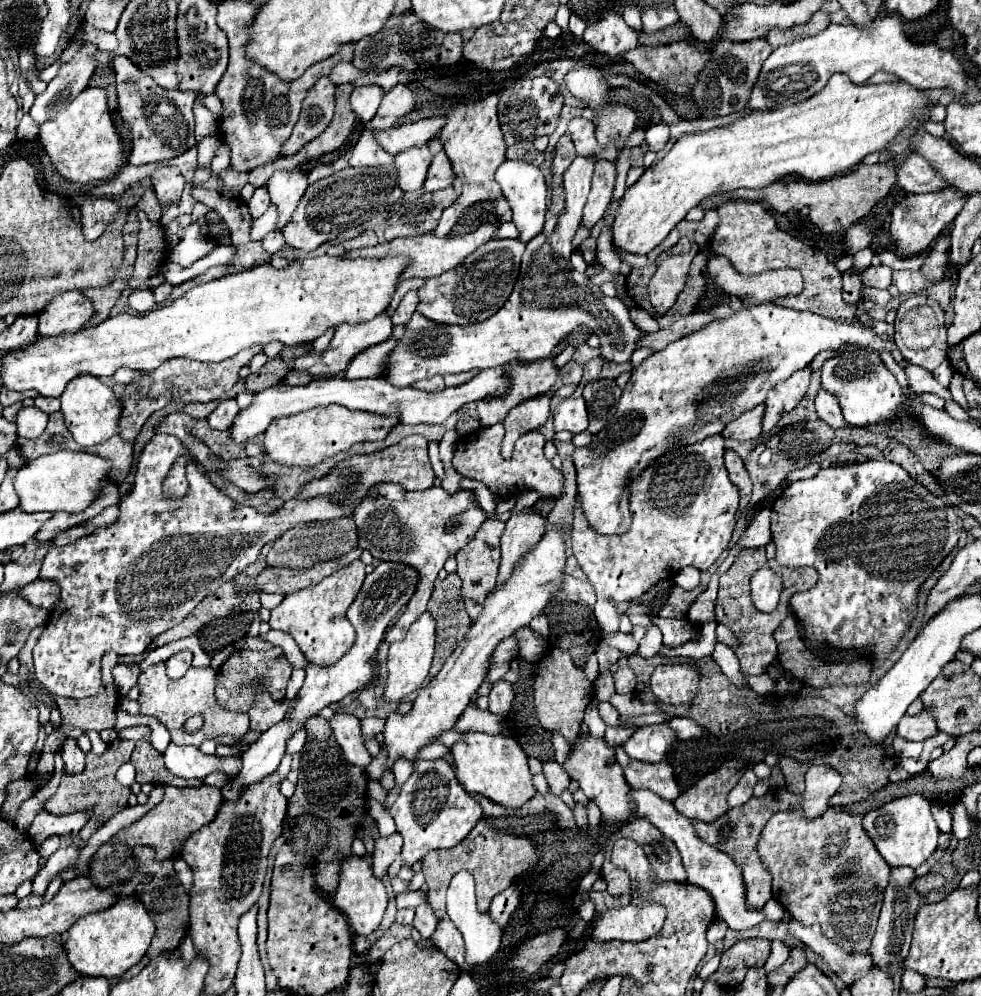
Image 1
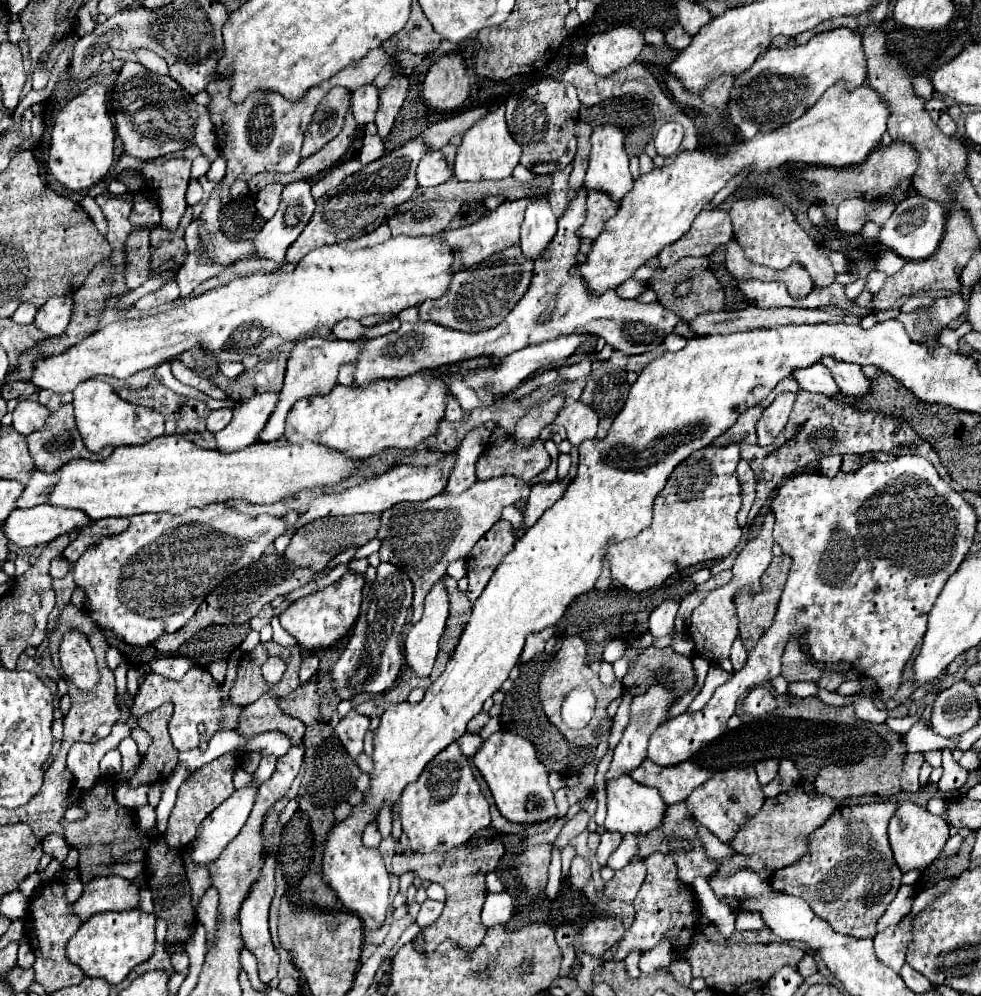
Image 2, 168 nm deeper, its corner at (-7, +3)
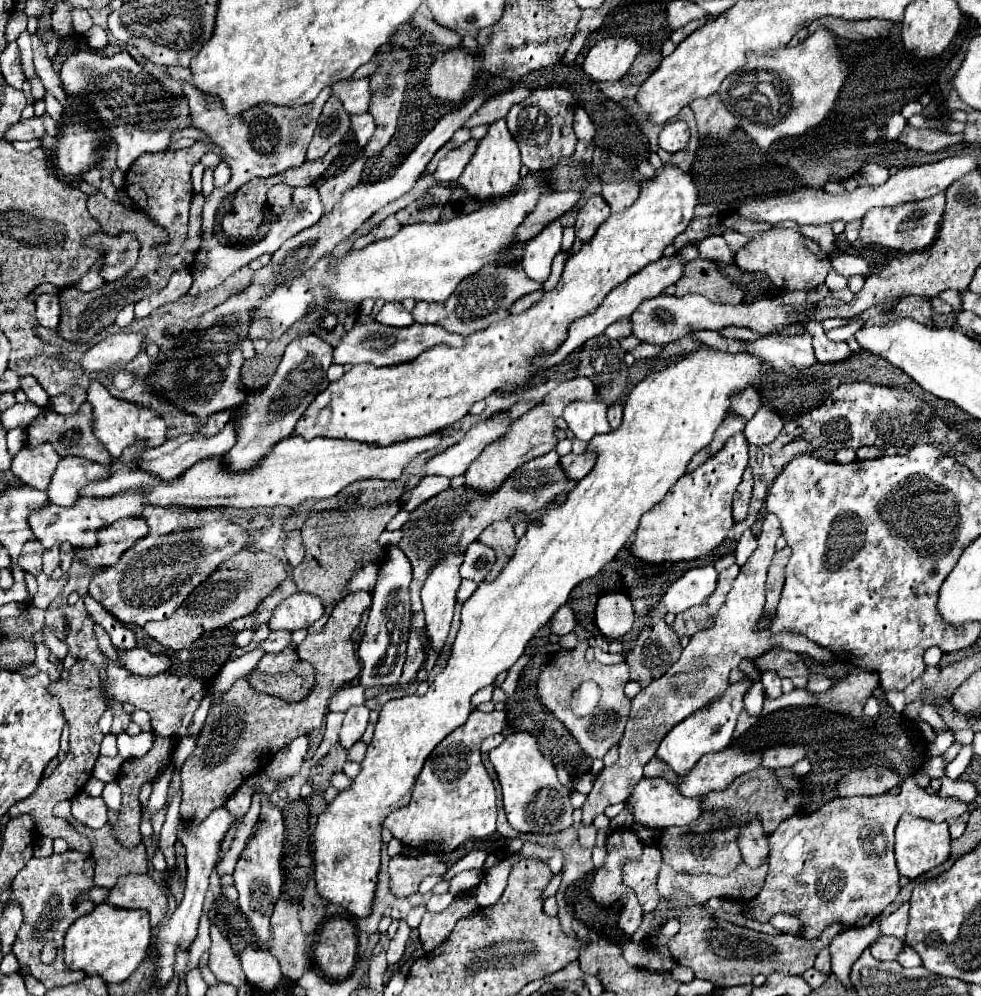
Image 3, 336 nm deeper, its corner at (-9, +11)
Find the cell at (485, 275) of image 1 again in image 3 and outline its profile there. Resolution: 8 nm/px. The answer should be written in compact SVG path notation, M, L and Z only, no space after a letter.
M486 265L482 271L478 271L472 277L466 277L458 289L448 297L448 301L444 301L442 305L438 303L426 303L426 301L418 301L416 307L412 309L412 317L416 323L428 323L428 325L442 325L446 327L446 331L454 331L454 333L462 333L462 335L470 335L474 331L486 329L490 323L500 321L502 317L508 317L510 311L508 307L532 293L538 291L542 287L542 283L530 281L526 277L526 273L522 273L522 265L510 267L498 267L498 265Z

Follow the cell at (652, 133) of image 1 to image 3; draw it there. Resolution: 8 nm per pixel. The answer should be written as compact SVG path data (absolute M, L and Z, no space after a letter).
M670 121L662 127L658 143L668 153L678 153L690 141L690 129L686 121Z

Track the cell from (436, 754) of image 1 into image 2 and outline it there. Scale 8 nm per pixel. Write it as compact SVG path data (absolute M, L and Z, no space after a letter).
M464 733L458 741L456 741L458 745L460 745L460 750L467 758L471 758L478 751L478 747L482 745L482 737L480 735L470 735L470 733Z

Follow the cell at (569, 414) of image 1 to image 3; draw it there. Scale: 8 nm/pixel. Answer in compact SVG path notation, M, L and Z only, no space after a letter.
M574 401L564 409L564 421L574 437L582 441L590 441L598 433L610 433L610 425L606 419L608 405L602 401Z

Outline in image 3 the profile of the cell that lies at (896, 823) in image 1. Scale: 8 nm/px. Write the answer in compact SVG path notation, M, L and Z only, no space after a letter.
M904 815L896 827L896 867L898 873L910 881L928 873L930 869L942 865L950 857L950 833L948 823L932 823L912 815Z

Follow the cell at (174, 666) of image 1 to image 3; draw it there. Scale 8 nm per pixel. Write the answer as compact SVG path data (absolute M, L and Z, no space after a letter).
M142 647L130 651L118 651L118 661L124 669L140 677L152 677L170 667L170 659L166 655L152 655L148 649Z

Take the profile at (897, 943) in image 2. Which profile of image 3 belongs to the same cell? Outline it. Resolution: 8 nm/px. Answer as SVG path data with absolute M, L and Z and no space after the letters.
M882 937L878 939L870 951L872 951L872 957L878 959L878 961L890 961L890 959L896 959L898 953L902 949L902 941L896 939L896 937Z

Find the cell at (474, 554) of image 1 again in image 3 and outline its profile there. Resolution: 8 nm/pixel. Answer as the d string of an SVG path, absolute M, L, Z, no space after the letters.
M508 519L496 521L494 525L486 527L482 531L482 537L478 537L478 541L496 549L496 557L498 557L494 565L496 571L502 571L506 567L506 561L510 561L510 557L514 555L516 543L518 543L518 539L514 537L514 527Z

